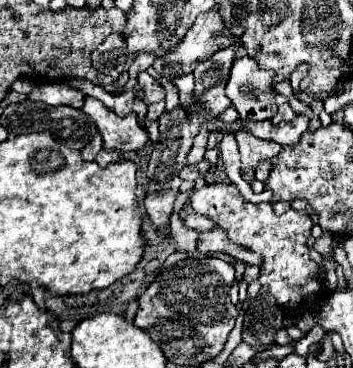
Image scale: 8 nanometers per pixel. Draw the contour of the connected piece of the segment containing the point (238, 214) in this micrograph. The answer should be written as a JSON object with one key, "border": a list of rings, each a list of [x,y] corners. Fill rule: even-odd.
{"border":[[[203,179],[195,181],[195,191],[191,193],[191,207],[195,213],[207,215],[215,219],[221,229],[227,231],[231,243],[239,243],[249,251],[255,251],[263,257],[261,271],[257,283],[265,287],[282,311],[298,315],[304,311],[314,311],[316,314],[321,306],[321,297],[325,297],[325,279],[323,279],[323,265],[317,265],[309,259],[307,251],[307,237],[311,235],[313,221],[307,211],[293,211],[289,209],[285,215],[277,217],[273,213],[271,203],[249,203],[237,191],[235,185],[215,183],[207,185]]]}

